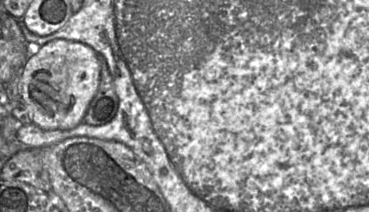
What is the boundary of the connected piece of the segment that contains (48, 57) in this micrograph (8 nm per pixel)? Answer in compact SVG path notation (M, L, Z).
M55 39L32 49L20 78L20 94L32 123L43 130L70 130L81 124L99 88L100 74L97 53L84 43Z

